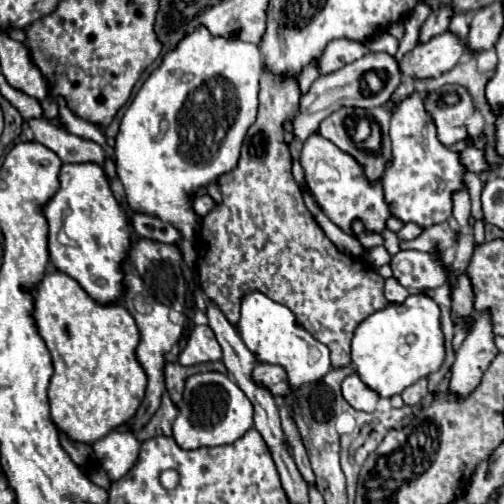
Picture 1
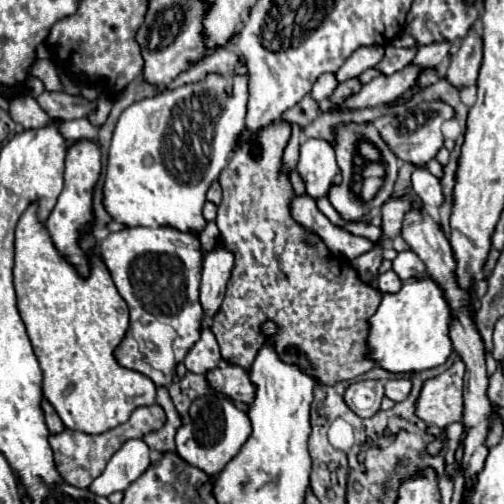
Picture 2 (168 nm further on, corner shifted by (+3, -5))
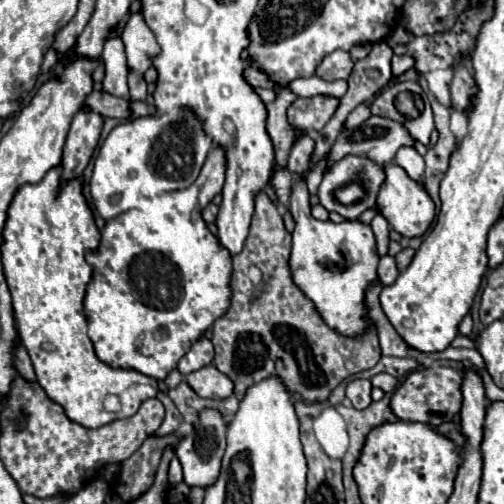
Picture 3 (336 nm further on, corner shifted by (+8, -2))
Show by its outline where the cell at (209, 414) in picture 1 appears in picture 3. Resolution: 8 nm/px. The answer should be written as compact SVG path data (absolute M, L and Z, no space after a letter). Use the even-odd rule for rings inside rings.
M204 408L204 412L200 412L198 418L200 420L198 420L198 426L194 426L194 432L178 442L176 456L184 470L184 482L188 486L206 488L214 484L220 474L220 460L226 448L226 422L224 422L224 416L216 408Z

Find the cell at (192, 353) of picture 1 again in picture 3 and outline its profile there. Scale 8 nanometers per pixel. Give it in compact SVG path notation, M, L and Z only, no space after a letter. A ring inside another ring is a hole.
M200 338L182 356L182 360L178 362L178 370L180 370L180 374L188 376L190 372L196 372L202 366L212 364L212 360L214 360L214 346L212 346L212 342L208 338Z

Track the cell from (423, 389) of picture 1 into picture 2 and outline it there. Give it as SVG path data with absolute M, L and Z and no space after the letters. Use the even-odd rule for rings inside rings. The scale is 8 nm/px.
M389 379L385 383L385 395L393 401L401 401L409 395L411 391L411 381L409 379Z

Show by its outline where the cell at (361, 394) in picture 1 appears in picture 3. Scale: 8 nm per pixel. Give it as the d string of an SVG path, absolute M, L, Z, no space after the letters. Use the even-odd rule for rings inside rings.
M352 380L346 386L346 398L352 402L352 406L356 410L364 410L372 404L370 392L372 392L370 380Z

